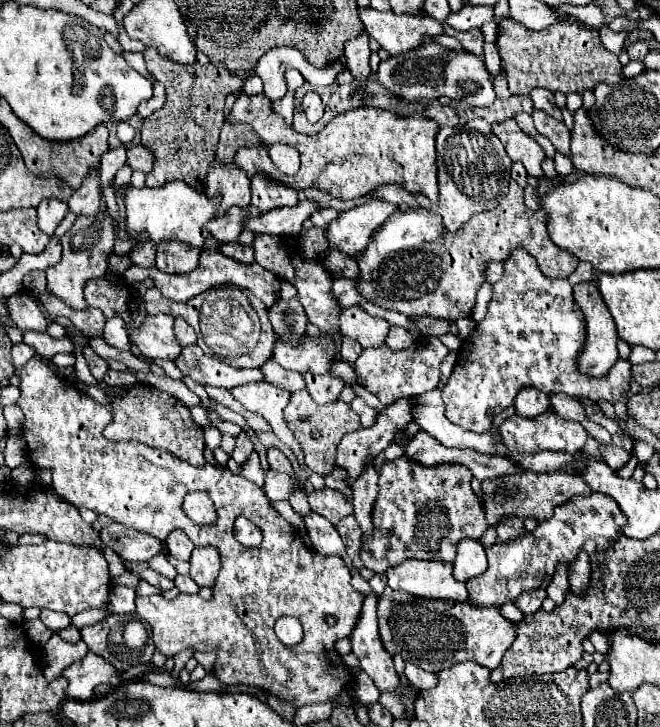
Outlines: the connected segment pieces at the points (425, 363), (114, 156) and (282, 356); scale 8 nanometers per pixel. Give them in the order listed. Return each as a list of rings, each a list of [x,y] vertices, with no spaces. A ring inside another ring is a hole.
[[[422,337],[416,345],[392,351],[388,347],[376,347],[376,349],[364,349],[358,359],[354,361],[354,371],[358,377],[358,383],[376,395],[384,405],[392,405],[402,397],[416,397],[424,391],[432,391],[440,383],[440,365],[448,355],[448,347],[436,339],[436,337]]]
[[[126,147],[110,149],[100,159],[100,187],[106,187],[108,181],[116,175],[116,171],[126,165]]]
[[[308,335],[298,347],[288,347],[280,341],[274,345],[274,361],[298,373],[328,373],[336,355],[336,343],[328,335]]]

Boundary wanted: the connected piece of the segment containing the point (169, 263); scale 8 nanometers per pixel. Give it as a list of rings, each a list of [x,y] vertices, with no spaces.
[[[178,239],[162,241],[156,251],[156,267],[164,273],[188,273],[198,265],[200,249],[188,247]]]

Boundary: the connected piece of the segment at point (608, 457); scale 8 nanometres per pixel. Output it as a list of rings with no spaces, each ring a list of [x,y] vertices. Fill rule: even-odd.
[[[610,445],[610,447],[600,447],[600,451],[602,451],[602,457],[604,457],[606,465],[614,471],[622,469],[630,461],[630,453],[626,449],[618,449],[618,447]]]

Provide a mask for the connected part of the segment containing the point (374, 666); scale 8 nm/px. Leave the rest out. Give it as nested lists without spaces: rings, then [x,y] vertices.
[[[368,595],[364,599],[360,619],[356,627],[352,629],[350,645],[352,653],[358,657],[362,671],[374,679],[374,683],[380,687],[380,691],[398,691],[400,697],[404,695],[404,689],[400,687],[398,675],[394,671],[392,655],[384,649],[380,635],[378,635],[378,621],[376,621],[376,595]]]

